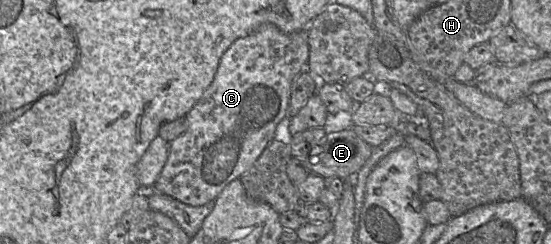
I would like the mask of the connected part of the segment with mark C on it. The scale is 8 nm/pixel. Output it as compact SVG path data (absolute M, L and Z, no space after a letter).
M264 23L249 35L235 40L222 55L211 84L192 109L186 114L186 130L178 138L169 143L168 159L153 186L153 190L191 206L202 206L215 200L226 185L235 179L239 179L252 167L263 150L274 139L277 125L285 118L288 118L287 109L289 106L292 83L301 72L306 71L308 59L308 29L294 33L285 33L274 24Z

